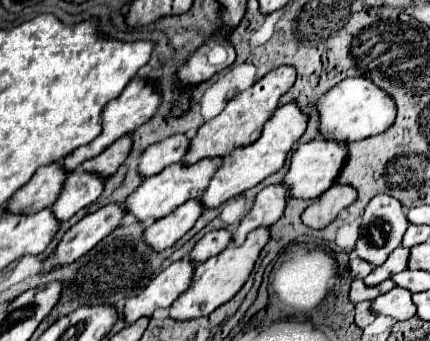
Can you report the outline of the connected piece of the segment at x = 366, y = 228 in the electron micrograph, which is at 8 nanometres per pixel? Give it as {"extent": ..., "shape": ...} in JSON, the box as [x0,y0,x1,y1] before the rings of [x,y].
{"extent":[355,195,409,267],"shape":[[[377,195],[365,207],[355,255],[373,267],[383,265],[393,249],[401,245],[409,221],[401,203],[389,195]]]}

